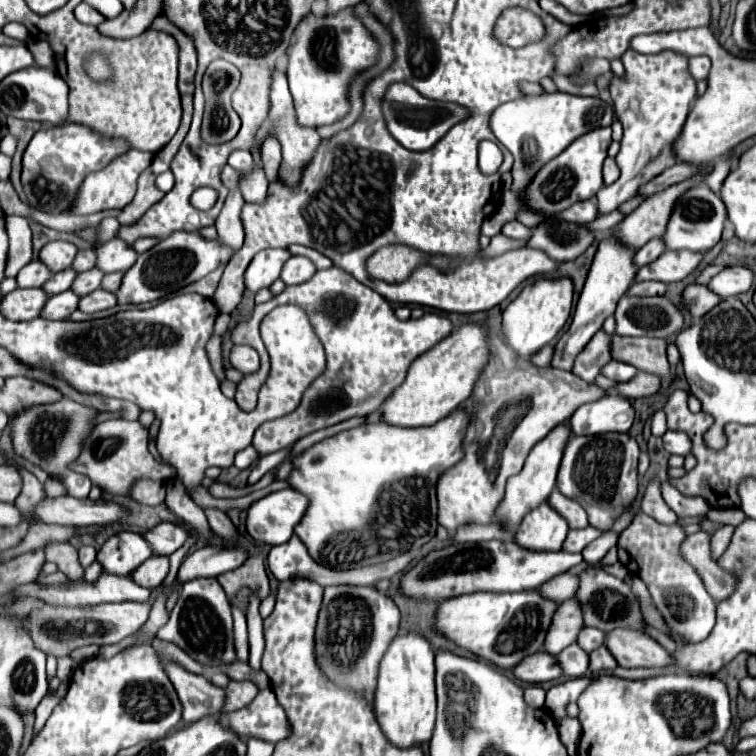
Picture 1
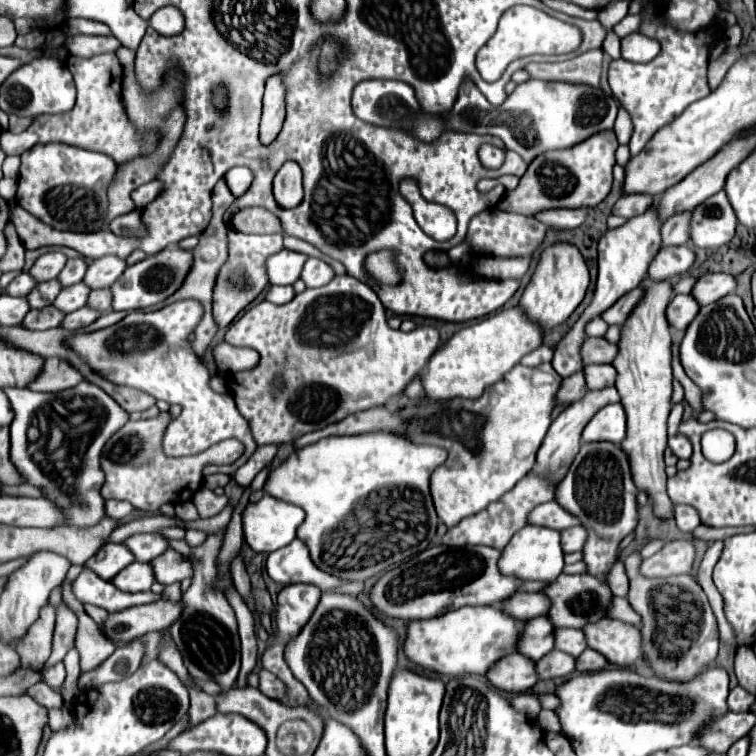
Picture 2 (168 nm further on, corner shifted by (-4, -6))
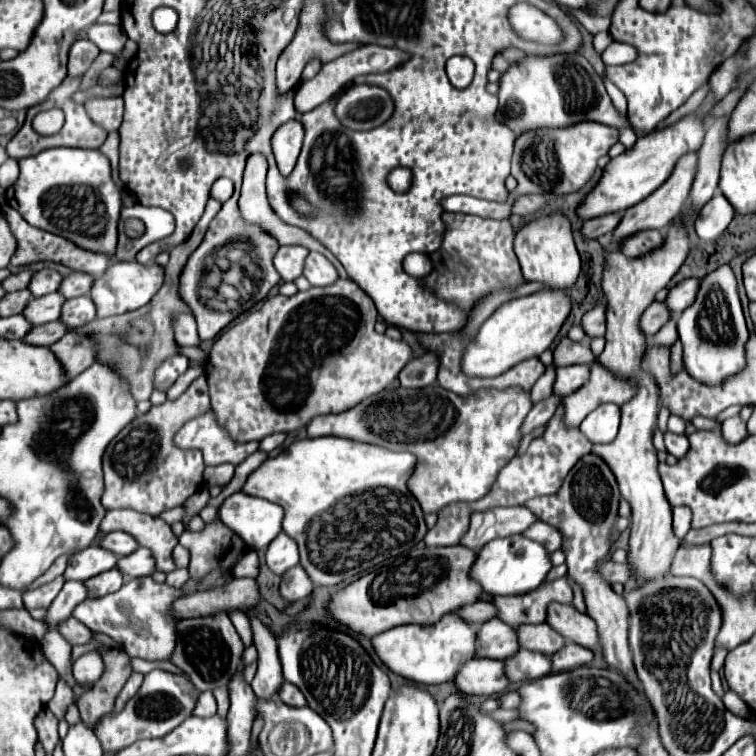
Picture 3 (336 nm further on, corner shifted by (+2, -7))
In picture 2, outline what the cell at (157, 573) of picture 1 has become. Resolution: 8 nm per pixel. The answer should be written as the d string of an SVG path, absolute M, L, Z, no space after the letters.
M133 562L125 570L121 570L121 574L117 574L117 578L113 578L111 582L123 592L147 592L155 584L155 572L151 564Z

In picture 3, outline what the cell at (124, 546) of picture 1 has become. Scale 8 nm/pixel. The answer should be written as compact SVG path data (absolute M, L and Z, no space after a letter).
M91 545L71 557L71 563L67 565L63 577L65 581L87 581L103 571L113 569L115 563L117 563L117 555L97 545Z

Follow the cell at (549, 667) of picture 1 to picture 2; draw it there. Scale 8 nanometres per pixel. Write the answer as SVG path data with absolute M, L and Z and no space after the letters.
M523 654L505 656L487 674L487 680L507 692L527 692L539 682L535 662Z

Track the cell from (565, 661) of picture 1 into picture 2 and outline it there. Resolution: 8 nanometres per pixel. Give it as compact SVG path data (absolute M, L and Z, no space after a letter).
M553 650L551 654L547 654L537 662L537 674L541 680L571 676L575 672L577 672L577 658L561 650Z

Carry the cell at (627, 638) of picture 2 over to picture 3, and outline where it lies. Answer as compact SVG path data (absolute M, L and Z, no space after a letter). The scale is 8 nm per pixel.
M551 603L551 607L547 607L547 623L565 639L587 649L593 649L599 643L595 621L589 615L579 613L573 605Z

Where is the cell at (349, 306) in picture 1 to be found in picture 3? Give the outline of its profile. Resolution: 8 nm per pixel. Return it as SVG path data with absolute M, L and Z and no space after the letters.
M339 279L337 283L329 285L329 287L311 287L309 291L299 291L293 297L285 297L285 295L275 295L275 297L267 297L258 303L250 311L243 313L232 322L224 332L215 339L211 351L209 351L209 361L205 365L205 375L207 375L207 385L209 385L209 397L211 397L211 409L215 411L215 419L217 423L231 435L231 439L237 439L239 443L247 443L247 441L261 441L267 435L273 433L281 433L281 431L293 431L299 427L305 427L313 417L317 415L327 415L327 413L341 413L347 411L349 407L355 407L359 403L359 399L367 399L371 395L377 395L379 391L383 391L397 375L399 371L409 363L411 359L411 349L407 343L403 341L393 341L385 335L379 335L373 325L377 319L377 309L371 301L371 297L351 279Z

